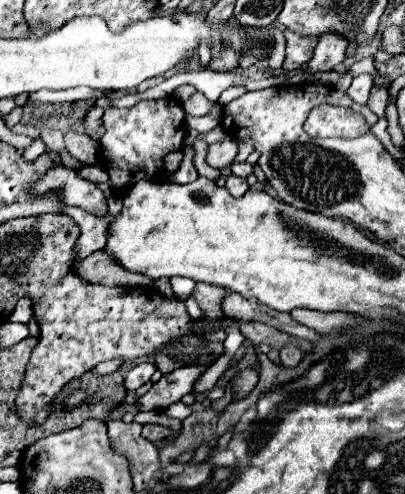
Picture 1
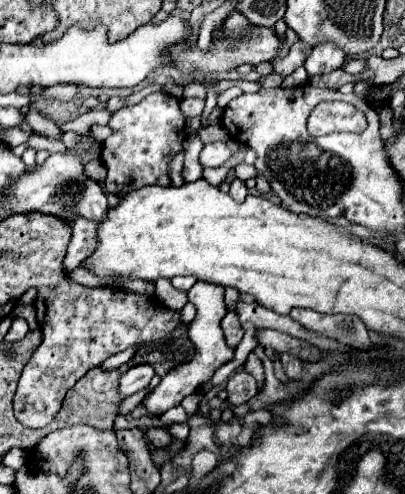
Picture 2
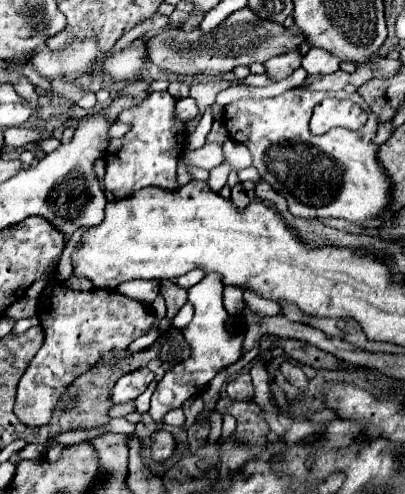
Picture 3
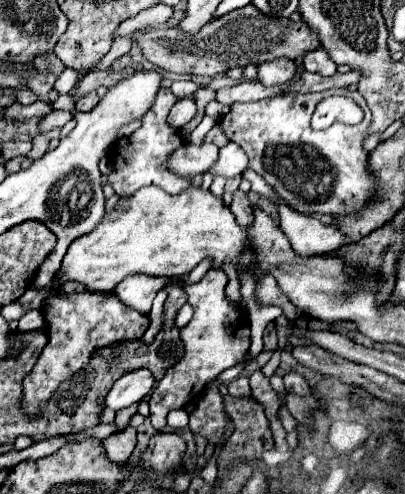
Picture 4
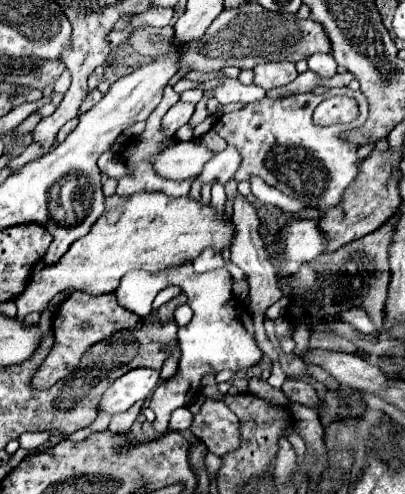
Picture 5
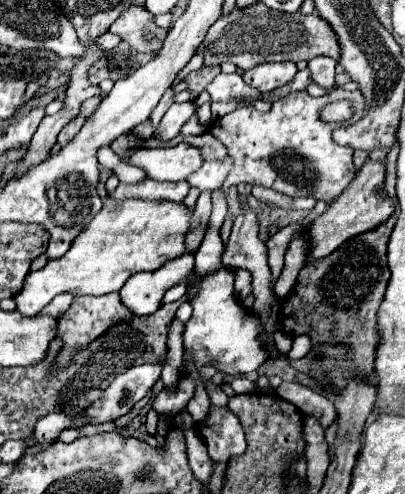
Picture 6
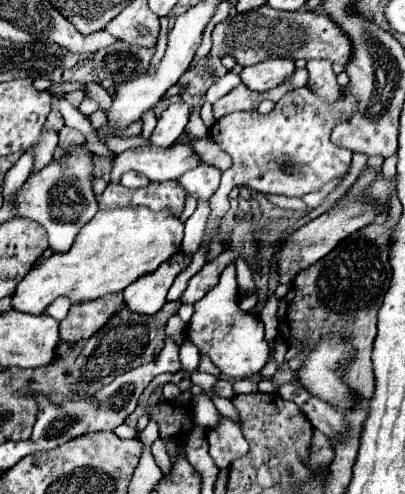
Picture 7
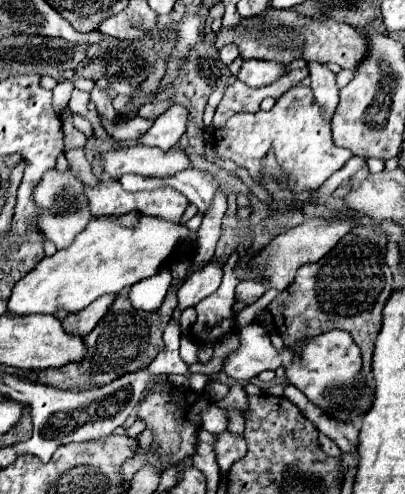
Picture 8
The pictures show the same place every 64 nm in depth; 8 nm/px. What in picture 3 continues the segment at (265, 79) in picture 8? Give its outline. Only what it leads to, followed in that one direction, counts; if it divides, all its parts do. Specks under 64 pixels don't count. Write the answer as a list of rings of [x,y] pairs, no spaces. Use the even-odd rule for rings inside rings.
[[[300,50],[292,52],[292,54],[282,54],[282,56],[274,56],[270,60],[264,62],[264,74],[272,80],[272,82],[280,82],[284,78],[288,78],[296,68],[300,68],[302,62],[302,54]]]

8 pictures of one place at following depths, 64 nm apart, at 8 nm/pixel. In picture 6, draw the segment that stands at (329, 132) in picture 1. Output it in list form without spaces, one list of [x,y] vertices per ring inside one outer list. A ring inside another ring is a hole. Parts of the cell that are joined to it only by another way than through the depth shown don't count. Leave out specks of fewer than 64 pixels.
[[[332,102],[322,112],[322,118],[328,122],[344,122],[350,116],[352,116],[352,104],[350,102]]]

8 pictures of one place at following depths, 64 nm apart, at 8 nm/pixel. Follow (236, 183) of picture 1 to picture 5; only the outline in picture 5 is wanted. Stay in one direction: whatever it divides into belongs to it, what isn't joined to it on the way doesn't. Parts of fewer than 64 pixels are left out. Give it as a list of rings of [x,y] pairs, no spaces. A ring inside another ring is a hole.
[[[236,196],[234,200],[234,216],[232,216],[232,224],[234,224],[234,240],[230,244],[230,260],[236,262],[236,266],[240,266],[244,270],[244,274],[250,278],[250,312],[253,314],[254,335],[258,347],[267,355],[272,362],[280,364],[280,349],[275,349],[267,337],[264,329],[264,312],[266,308],[270,308],[274,302],[278,302],[282,298],[282,292],[278,290],[276,284],[276,270],[272,268],[272,264],[268,262],[268,250],[266,250],[266,242],[262,240],[258,228],[260,228],[260,218],[256,208],[244,198],[244,196]]]

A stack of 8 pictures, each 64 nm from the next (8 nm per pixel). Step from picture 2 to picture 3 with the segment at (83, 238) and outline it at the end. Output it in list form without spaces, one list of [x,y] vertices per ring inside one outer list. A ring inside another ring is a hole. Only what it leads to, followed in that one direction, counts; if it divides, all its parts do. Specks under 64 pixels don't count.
[[[80,228],[80,232],[76,232],[76,236],[72,236],[70,242],[66,244],[66,248],[62,250],[60,264],[58,264],[58,272],[56,272],[56,276],[58,276],[60,282],[66,282],[66,280],[70,278],[70,274],[72,274],[72,260],[70,260],[70,254],[76,250],[76,246],[78,246],[78,242],[80,242],[80,238],[82,238],[84,232],[86,232],[86,230]]]

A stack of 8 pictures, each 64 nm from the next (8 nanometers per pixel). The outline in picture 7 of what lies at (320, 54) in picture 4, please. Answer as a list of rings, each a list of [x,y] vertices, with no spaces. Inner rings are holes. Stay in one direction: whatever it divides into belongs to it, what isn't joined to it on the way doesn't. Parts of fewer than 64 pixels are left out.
[[[310,60],[306,68],[310,72],[308,86],[312,88],[312,92],[324,98],[328,104],[334,104],[340,96],[340,86],[336,82],[332,62],[330,60]]]

